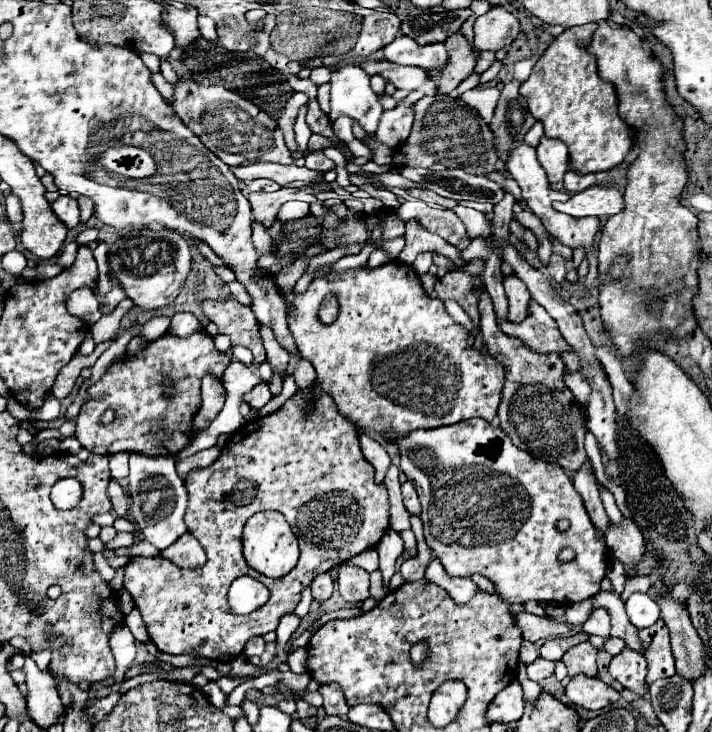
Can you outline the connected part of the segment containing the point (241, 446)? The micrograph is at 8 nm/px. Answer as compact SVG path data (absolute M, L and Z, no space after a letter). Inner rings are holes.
M316 381L310 393L320 393L314 401L308 401L304 391L296 391L278 411L264 415L244 429L234 433L230 441L224 445L220 457L204 469L192 469L188 473L188 533L192 533L200 545L204 547L208 561L202 569L196 571L184 571L176 567L172 561L162 557L132 557L128 565L124 567L124 587L130 591L136 609L142 613L150 639L154 645L170 655L182 655L196 651L198 655L216 661L216 663L228 663L228 657L234 659L242 653L246 641L256 635L266 635L278 627L278 621L282 615L292 613L294 607L300 601L302 591L310 585L314 577L320 573L330 571L332 567L340 565L342 561L372 549L378 545L382 535L388 529L388 491L384 483L374 481L374 467L364 459L358 443L358 431L356 427L346 421L338 409L334 399L326 395ZM258 511L280 511L286 515L286 521L290 523L294 535L300 543L300 559L296 567L280 577L270 579L246 563L242 555L242 529L244 523ZM250 575L258 581L262 581L270 589L270 599L266 605L262 605L258 611L248 615L234 615L226 601L228 585L240 577Z

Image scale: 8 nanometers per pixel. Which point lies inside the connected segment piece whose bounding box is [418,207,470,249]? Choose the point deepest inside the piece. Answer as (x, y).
(446, 224)

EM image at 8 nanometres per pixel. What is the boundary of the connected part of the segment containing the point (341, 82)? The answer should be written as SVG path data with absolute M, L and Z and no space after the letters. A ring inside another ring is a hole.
M340 65L330 79L330 121L348 115L374 135L382 107L370 87L370 75L360 65Z

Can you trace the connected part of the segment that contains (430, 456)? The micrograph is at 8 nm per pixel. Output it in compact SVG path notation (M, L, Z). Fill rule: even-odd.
M470 419L430 431L418 429L404 439L398 437L396 445L402 457L400 469L412 479L422 503L420 519L424 523L426 543L448 575L484 575L496 585L496 593L506 603L534 599L538 603L570 605L590 599L600 591L600 581L610 563L606 539L594 527L582 497L560 465L534 459L530 453L518 449L500 427L492 427L484 419ZM560 519L570 521L566 531L558 531L556 523ZM562 549L572 549L576 557L570 563L558 561Z

